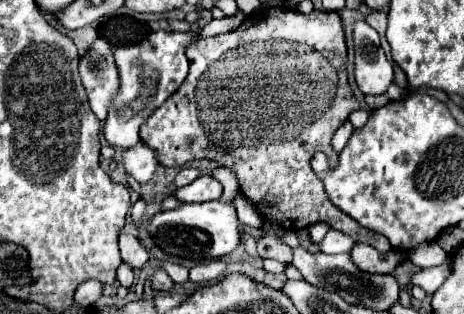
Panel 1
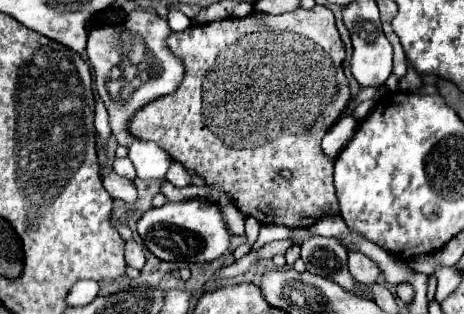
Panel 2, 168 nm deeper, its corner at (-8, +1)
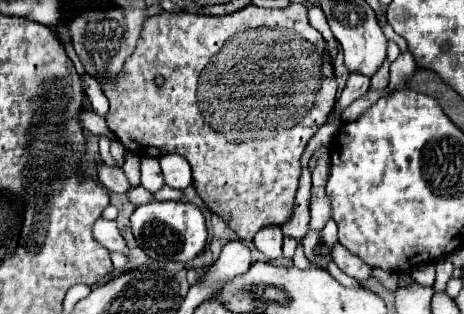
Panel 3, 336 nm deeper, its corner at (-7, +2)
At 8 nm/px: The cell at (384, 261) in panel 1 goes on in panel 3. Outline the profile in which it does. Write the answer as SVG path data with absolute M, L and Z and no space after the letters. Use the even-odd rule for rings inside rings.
M339 242L331 250L331 258L333 258L333 262L345 274L349 274L351 278L355 278L357 282L365 282L367 278L371 278L371 266L363 264L363 260L359 260L357 256L351 256L351 252L347 252L347 248L343 248Z

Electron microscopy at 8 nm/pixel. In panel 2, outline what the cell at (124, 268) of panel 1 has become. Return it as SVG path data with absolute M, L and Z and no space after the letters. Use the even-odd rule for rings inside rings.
M126 241L126 265L134 267L134 269L142 269L146 263L144 259L144 251L136 241Z

